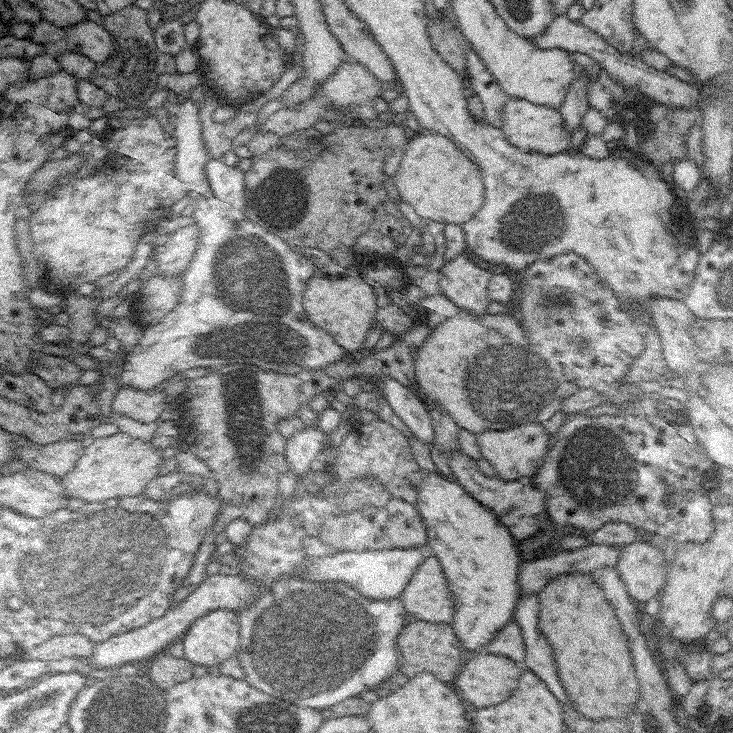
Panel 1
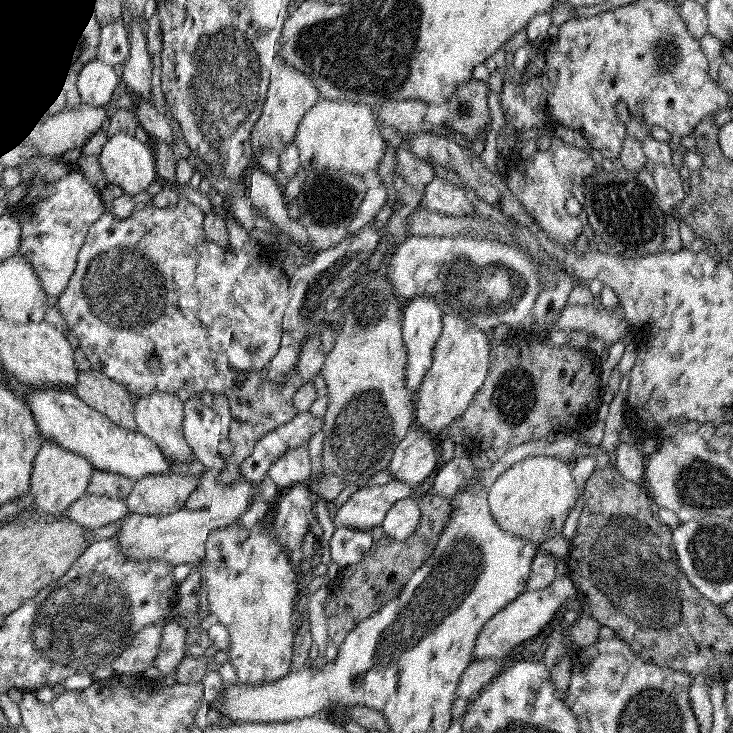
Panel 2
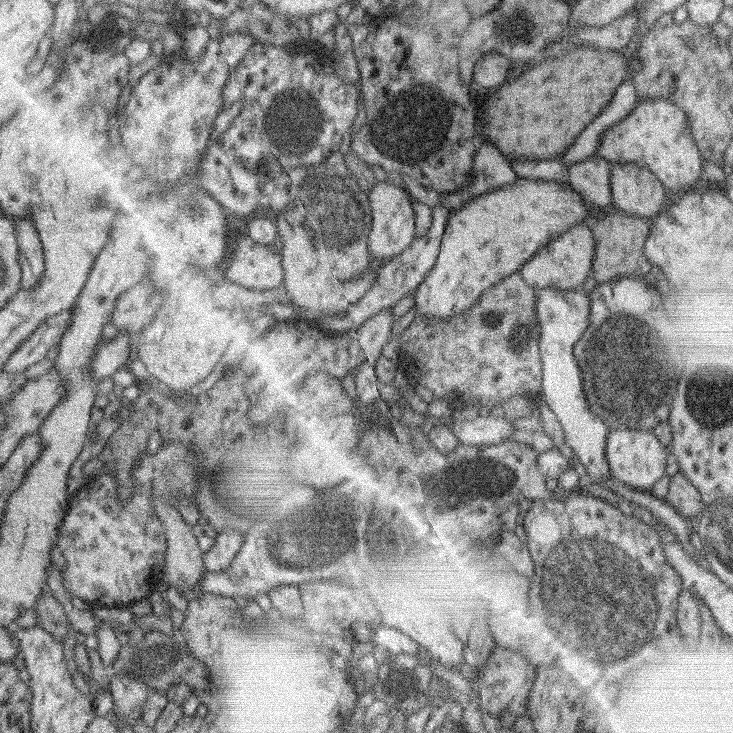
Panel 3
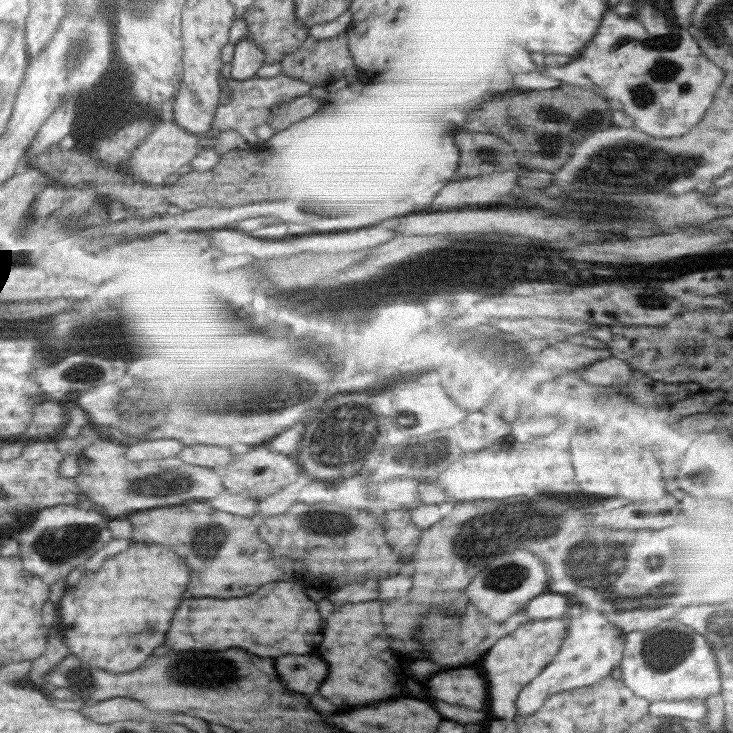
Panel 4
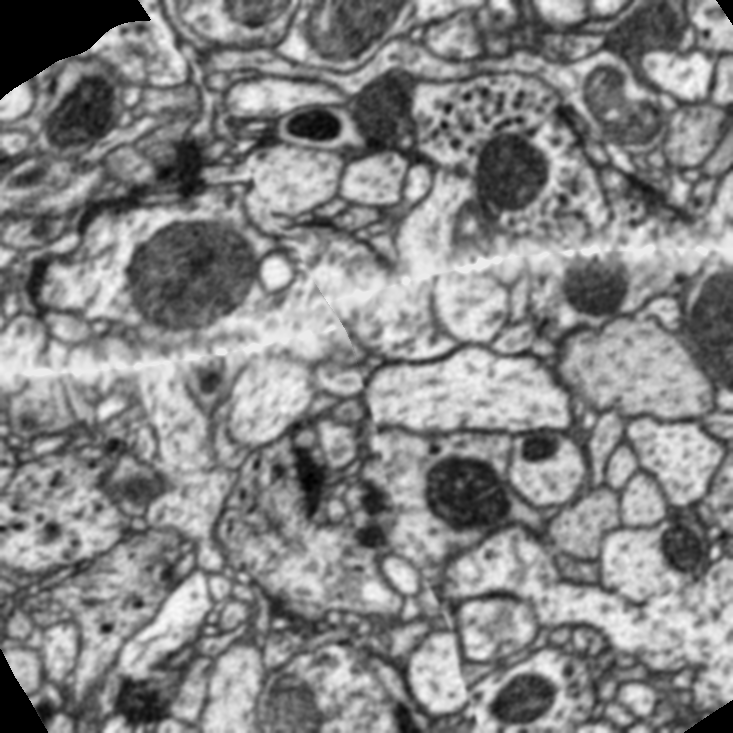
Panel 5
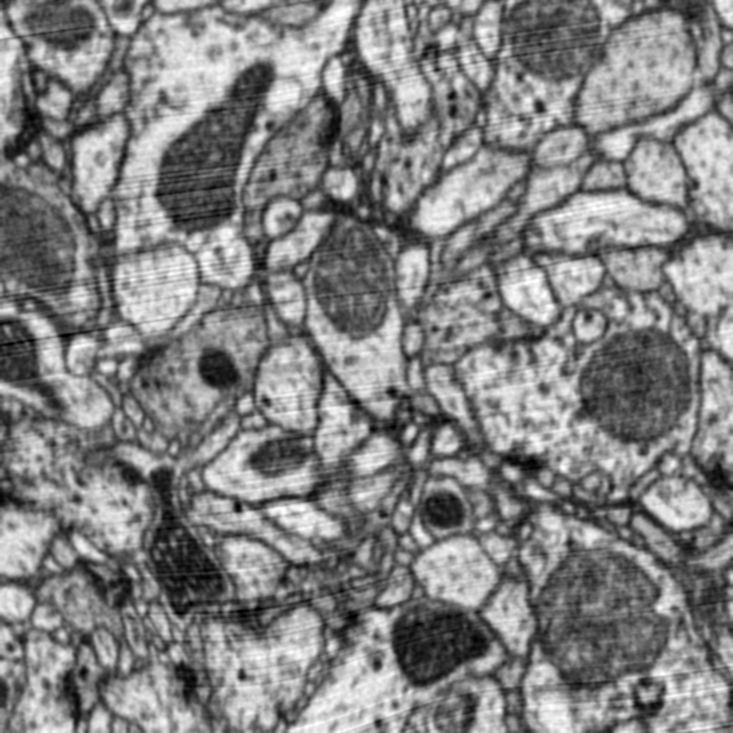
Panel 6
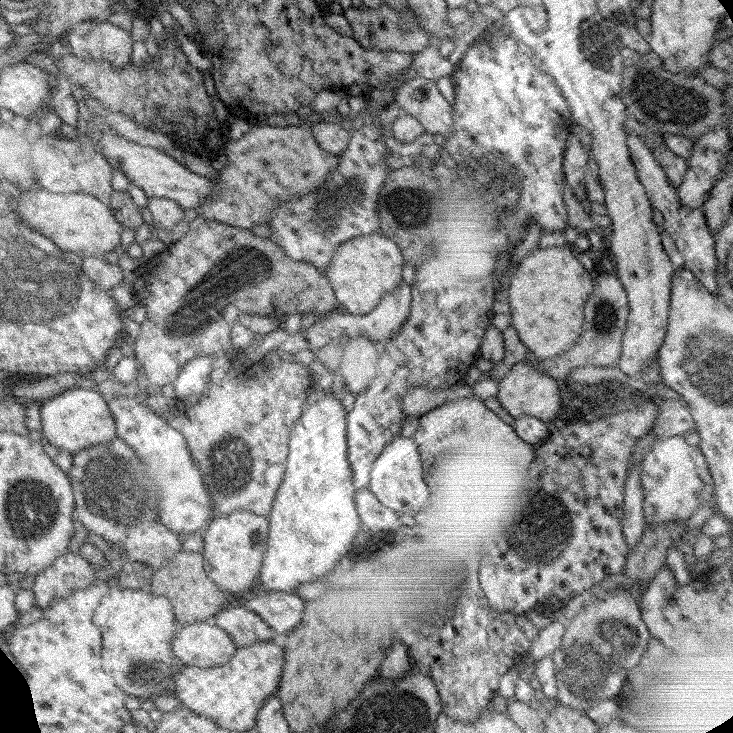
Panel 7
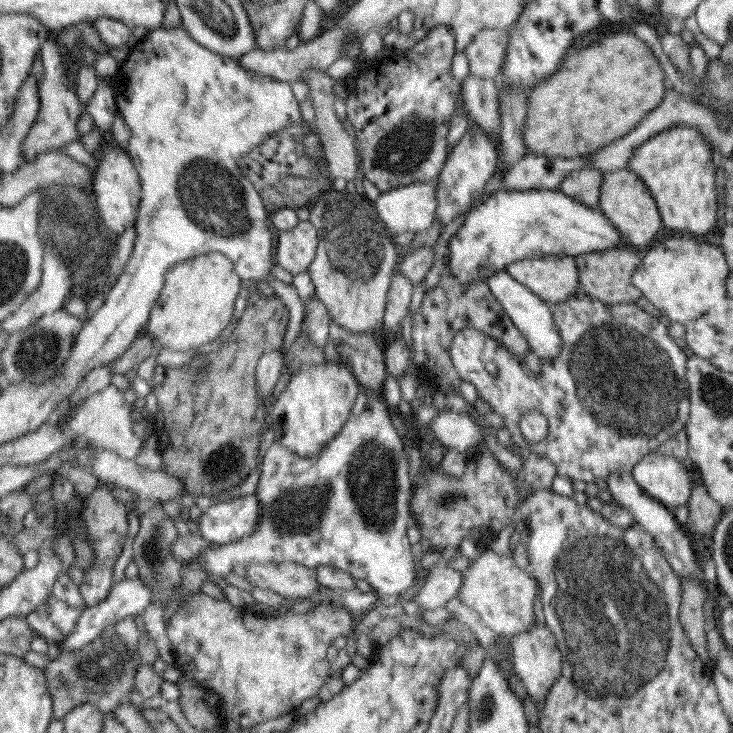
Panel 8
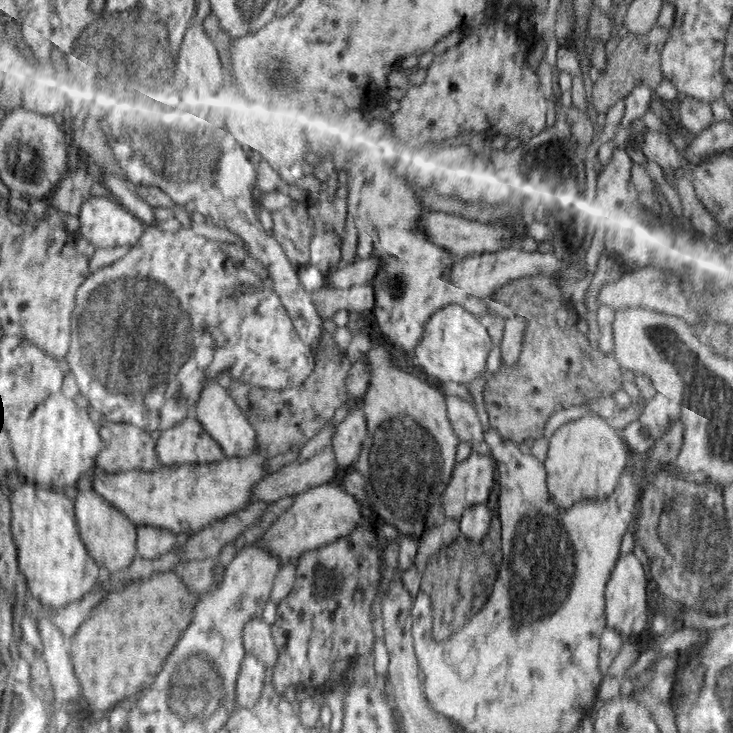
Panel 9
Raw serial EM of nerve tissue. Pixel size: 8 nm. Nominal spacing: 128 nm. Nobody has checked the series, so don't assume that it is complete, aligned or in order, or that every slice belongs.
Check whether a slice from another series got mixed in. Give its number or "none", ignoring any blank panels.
4

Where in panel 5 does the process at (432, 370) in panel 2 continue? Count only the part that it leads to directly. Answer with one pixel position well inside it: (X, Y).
(267, 404)

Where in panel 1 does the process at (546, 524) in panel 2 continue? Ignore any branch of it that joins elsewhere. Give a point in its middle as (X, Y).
(443, 187)

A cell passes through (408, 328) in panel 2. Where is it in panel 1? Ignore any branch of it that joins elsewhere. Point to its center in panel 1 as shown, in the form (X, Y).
(244, 310)

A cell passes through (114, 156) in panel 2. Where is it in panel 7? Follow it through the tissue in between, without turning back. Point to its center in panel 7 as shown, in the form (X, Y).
(77, 419)

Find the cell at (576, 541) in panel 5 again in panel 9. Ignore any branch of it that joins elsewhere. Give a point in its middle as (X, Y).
(125, 446)

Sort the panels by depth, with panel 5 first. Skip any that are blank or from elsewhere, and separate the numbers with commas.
5, 7, 3, 1, 8, 9, 6, 2

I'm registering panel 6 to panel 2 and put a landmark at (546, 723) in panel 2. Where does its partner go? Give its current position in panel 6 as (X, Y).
(42, 54)

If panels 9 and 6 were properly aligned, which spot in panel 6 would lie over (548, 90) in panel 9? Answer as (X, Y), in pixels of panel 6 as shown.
(200, 653)

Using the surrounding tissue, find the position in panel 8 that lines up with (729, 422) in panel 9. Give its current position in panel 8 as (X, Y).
(8, 345)

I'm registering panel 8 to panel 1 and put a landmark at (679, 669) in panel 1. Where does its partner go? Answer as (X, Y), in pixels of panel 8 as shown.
(573, 6)

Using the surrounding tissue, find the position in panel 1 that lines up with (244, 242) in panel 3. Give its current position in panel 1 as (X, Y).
(491, 263)

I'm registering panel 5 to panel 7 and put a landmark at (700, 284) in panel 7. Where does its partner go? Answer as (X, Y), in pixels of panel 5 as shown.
(271, 40)

